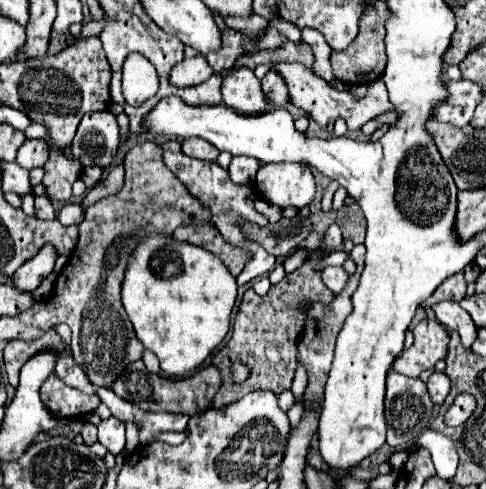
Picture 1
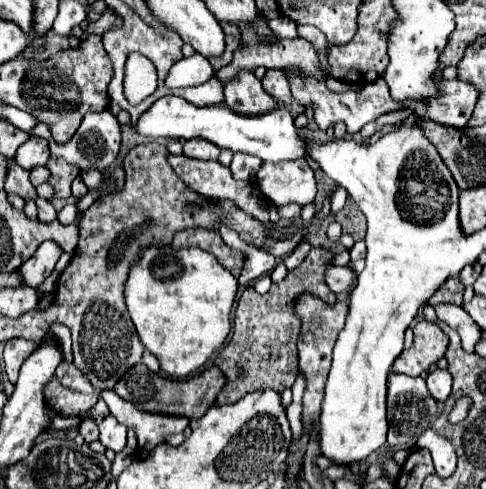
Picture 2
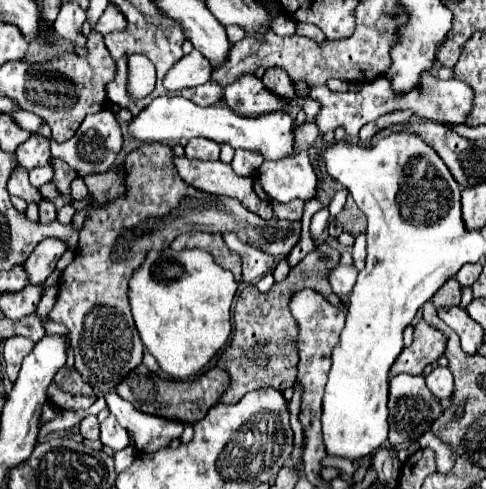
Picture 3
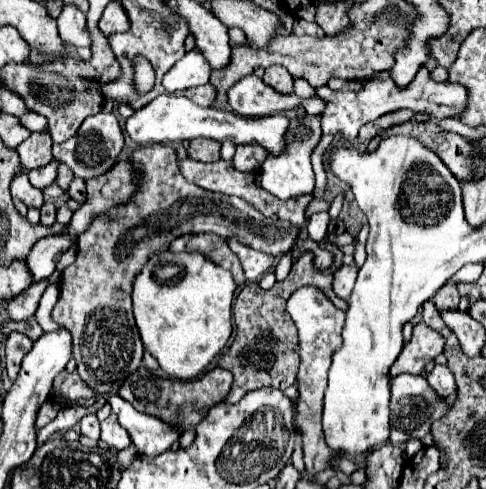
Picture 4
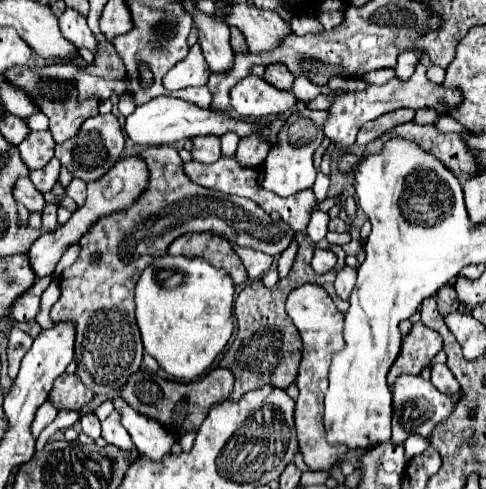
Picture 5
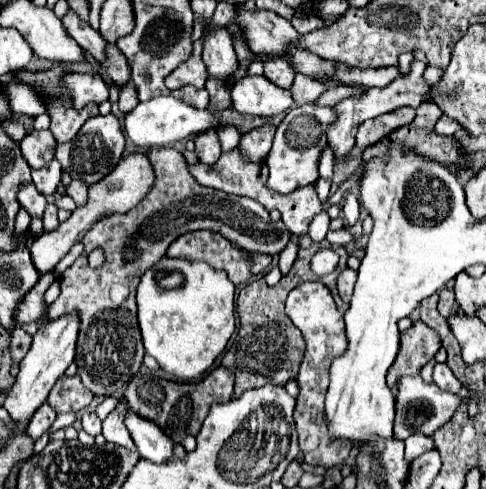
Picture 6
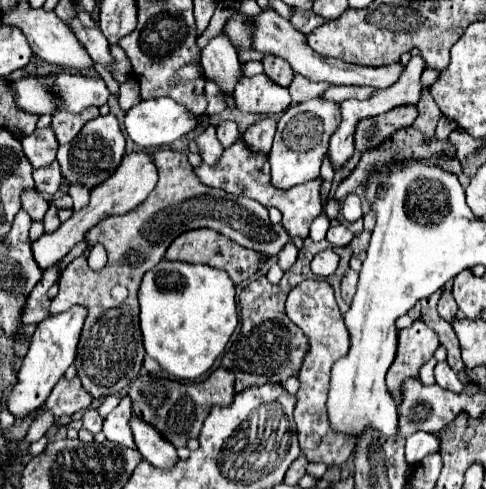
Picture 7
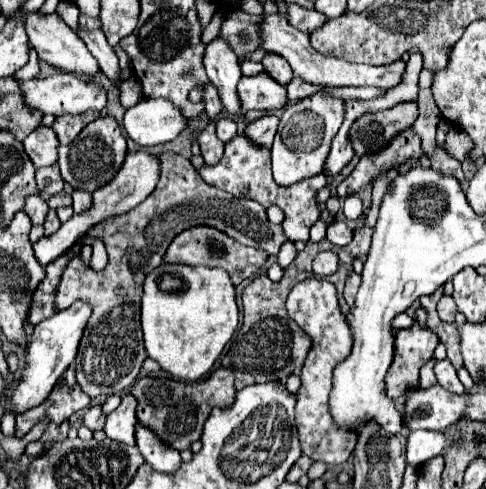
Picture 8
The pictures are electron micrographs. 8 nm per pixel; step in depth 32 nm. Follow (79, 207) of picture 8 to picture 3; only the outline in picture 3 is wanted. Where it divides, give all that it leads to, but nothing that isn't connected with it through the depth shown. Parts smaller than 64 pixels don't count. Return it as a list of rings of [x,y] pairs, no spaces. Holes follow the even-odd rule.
[[[74,178],[74,180],[72,180],[70,196],[72,196],[72,200],[84,200],[84,198],[88,196],[88,192],[86,192],[86,184],[84,184],[82,178]]]

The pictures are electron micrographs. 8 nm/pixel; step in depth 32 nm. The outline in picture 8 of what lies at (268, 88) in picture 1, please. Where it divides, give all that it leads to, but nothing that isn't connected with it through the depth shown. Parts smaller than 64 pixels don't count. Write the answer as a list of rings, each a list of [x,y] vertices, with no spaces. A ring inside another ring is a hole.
[[[270,52],[270,54],[266,54],[262,64],[264,64],[264,70],[280,84],[288,84],[294,78],[292,68],[288,68],[288,62],[282,56],[276,56]]]

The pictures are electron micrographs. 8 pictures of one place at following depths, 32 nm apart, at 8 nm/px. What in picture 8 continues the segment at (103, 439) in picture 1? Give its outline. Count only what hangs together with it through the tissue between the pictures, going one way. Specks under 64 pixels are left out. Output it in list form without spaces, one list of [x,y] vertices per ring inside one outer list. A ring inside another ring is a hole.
[[[126,394],[122,398],[122,404],[108,414],[104,432],[112,440],[120,440],[128,446],[136,444],[136,398],[132,394]]]

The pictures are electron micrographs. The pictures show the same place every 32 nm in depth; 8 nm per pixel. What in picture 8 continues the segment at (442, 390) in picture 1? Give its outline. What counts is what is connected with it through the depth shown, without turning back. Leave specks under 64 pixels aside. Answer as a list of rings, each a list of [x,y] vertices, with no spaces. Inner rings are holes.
[[[448,358],[444,360],[438,360],[434,364],[434,372],[436,372],[436,378],[438,378],[438,384],[450,392],[456,392],[456,394],[464,394],[464,386],[462,382],[458,380],[458,374],[456,374],[456,368],[452,366],[452,362]]]

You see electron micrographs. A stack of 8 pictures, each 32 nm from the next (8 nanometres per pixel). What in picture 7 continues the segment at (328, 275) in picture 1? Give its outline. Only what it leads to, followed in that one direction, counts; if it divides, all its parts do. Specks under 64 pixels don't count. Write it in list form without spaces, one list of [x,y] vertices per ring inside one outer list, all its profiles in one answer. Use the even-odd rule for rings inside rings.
[[[348,270],[342,278],[342,298],[346,304],[352,304],[352,296],[356,292],[356,284],[358,284],[358,276],[354,270]]]

